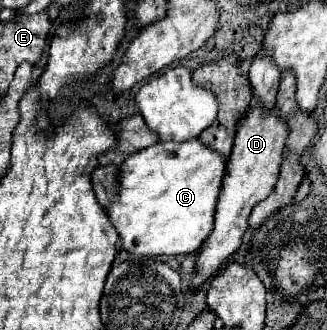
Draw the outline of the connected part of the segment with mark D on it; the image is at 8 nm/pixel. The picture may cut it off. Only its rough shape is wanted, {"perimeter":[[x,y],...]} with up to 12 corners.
{"perimeter":[[252,105],[238,125],[192,289],[242,245],[276,185],[286,125]]}

